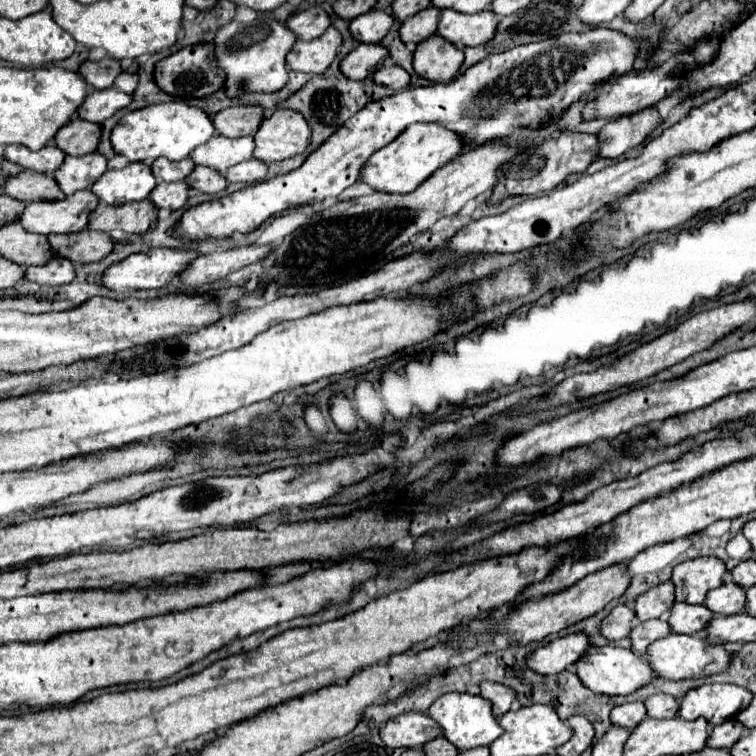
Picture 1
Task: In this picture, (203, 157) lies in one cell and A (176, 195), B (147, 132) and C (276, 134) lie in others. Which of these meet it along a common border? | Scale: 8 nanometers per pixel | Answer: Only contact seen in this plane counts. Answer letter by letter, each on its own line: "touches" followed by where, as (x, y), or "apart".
A: apart
B: touches (202, 143)
C: touches (254, 146)

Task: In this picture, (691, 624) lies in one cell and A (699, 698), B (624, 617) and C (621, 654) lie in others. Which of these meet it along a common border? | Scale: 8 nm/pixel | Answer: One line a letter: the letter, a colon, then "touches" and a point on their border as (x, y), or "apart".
A: apart
B: apart
C: apart

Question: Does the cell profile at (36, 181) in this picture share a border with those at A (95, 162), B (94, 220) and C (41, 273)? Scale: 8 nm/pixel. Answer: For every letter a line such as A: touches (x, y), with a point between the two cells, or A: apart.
A: touches (57, 185)
B: apart
C: apart

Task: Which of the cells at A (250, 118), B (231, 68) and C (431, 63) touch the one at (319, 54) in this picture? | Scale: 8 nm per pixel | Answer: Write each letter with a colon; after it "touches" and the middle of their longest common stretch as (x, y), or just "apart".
A: apart
B: touches (287, 54)
C: apart

